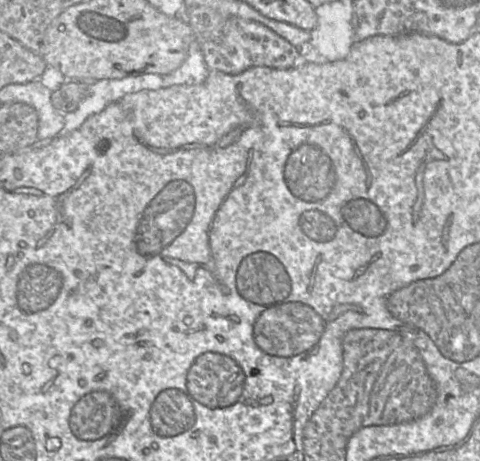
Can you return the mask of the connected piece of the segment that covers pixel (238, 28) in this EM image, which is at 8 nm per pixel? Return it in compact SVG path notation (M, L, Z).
M205 6L189 8L188 23L210 71L236 75L257 66L290 69L301 61L297 47L261 23L226 16Z

